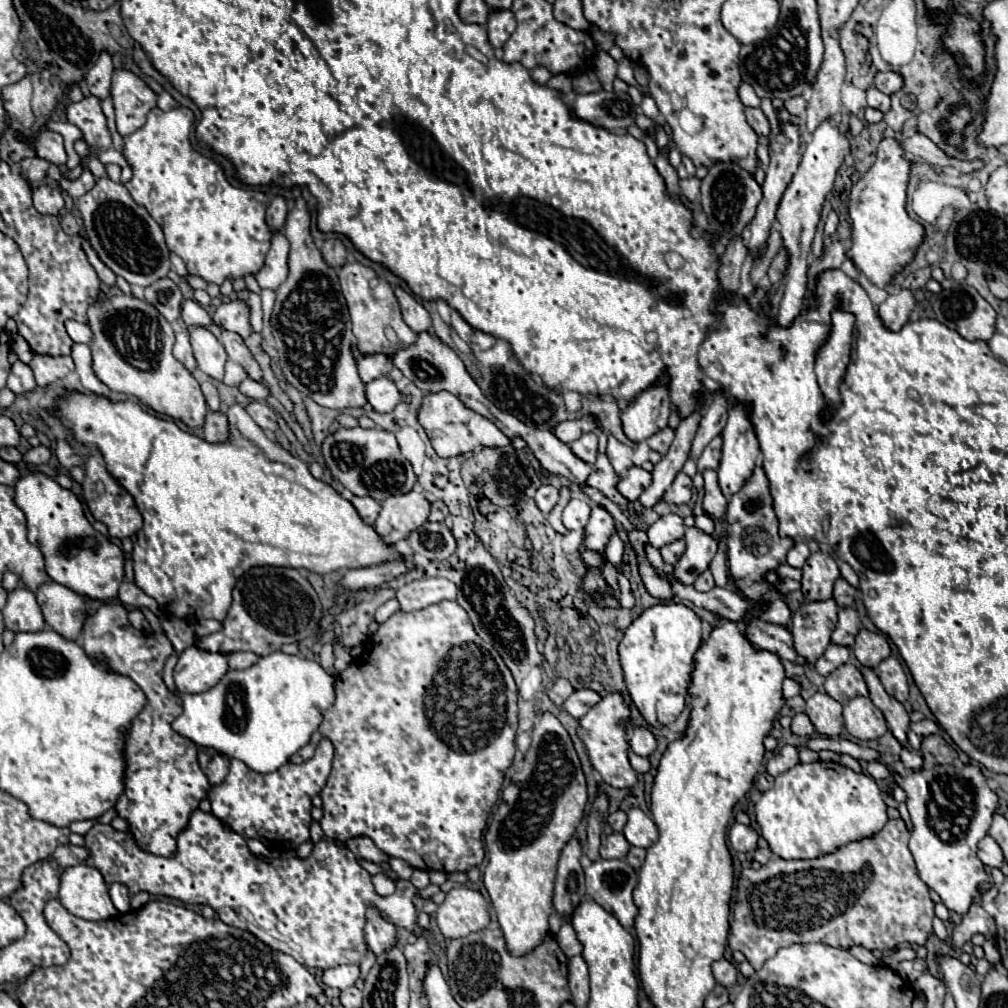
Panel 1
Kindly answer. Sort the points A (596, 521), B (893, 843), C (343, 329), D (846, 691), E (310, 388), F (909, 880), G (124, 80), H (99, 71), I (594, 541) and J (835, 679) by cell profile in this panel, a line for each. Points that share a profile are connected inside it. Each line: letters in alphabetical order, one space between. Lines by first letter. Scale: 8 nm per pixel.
A I
B F
C E
D J
G
H

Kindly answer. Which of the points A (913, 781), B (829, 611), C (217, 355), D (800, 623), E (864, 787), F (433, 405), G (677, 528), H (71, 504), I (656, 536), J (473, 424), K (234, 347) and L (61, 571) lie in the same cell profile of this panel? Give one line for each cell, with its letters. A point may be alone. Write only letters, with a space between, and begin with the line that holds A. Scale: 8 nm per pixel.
A
B D
C
E
F J
G I
H L
K

